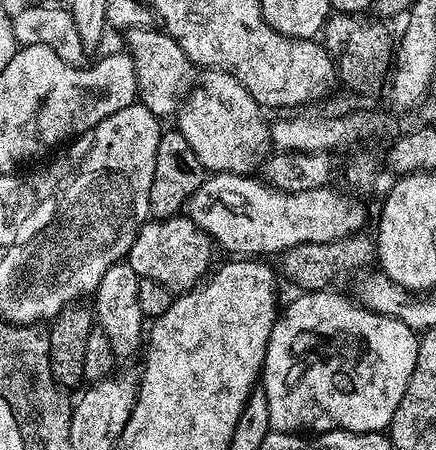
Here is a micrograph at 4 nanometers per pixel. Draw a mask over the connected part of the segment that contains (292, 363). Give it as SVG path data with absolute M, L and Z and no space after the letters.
M323 290L320 292L307 292L298 294L298 297L287 306L286 309L281 309L280 315L275 319L274 328L270 332L270 341L266 347L266 357L262 363L262 371L260 373L260 390L268 398L268 418L270 419L270 427L275 432L292 432L295 434L317 434L319 432L381 432L385 433L392 422L392 414L396 414L396 406L400 406L400 398L404 398L404 390L408 386L408 378L412 378L412 370L416 366L416 358L418 357L418 342L419 337L416 332L398 320L395 317L388 317L384 314L373 312L370 309L363 308L359 303L355 302L349 296L337 296L334 290Z

